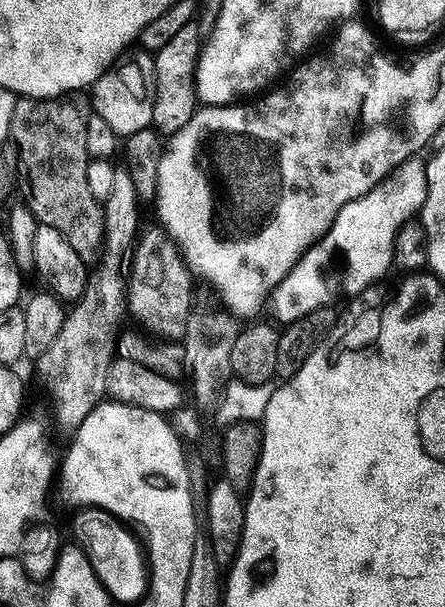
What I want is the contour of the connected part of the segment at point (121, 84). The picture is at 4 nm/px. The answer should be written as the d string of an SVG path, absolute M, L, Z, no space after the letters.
M132 48L90 87L90 105L95 114L110 124L115 134L127 136L152 126L156 95L156 60L143 48Z

